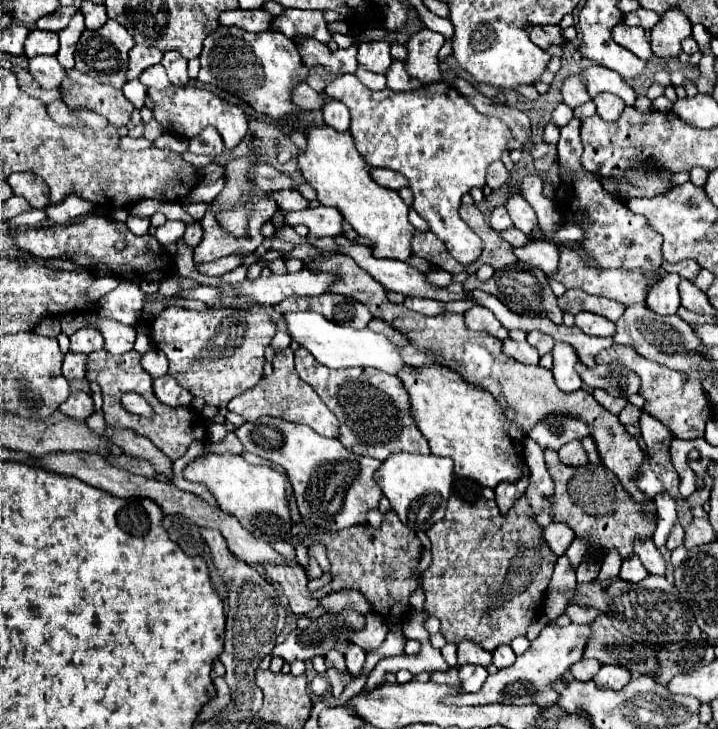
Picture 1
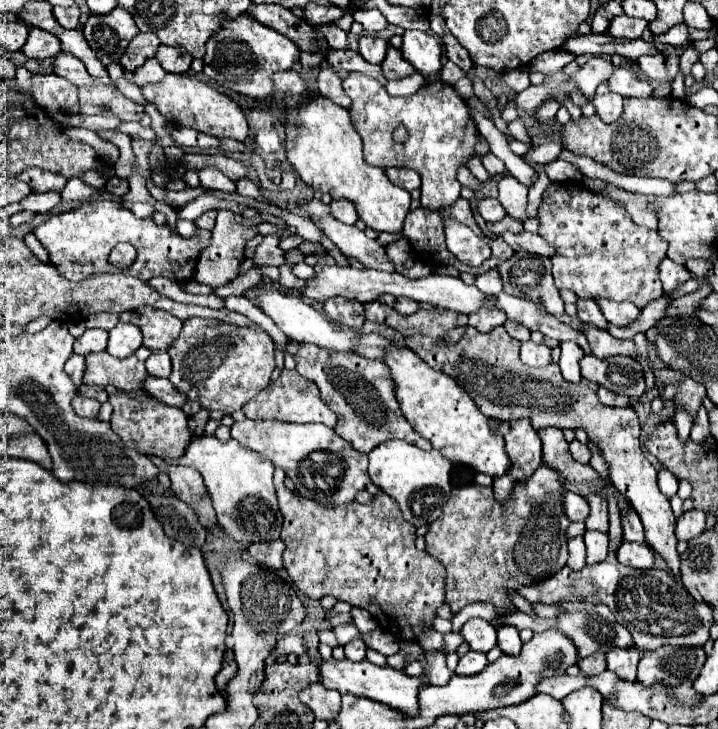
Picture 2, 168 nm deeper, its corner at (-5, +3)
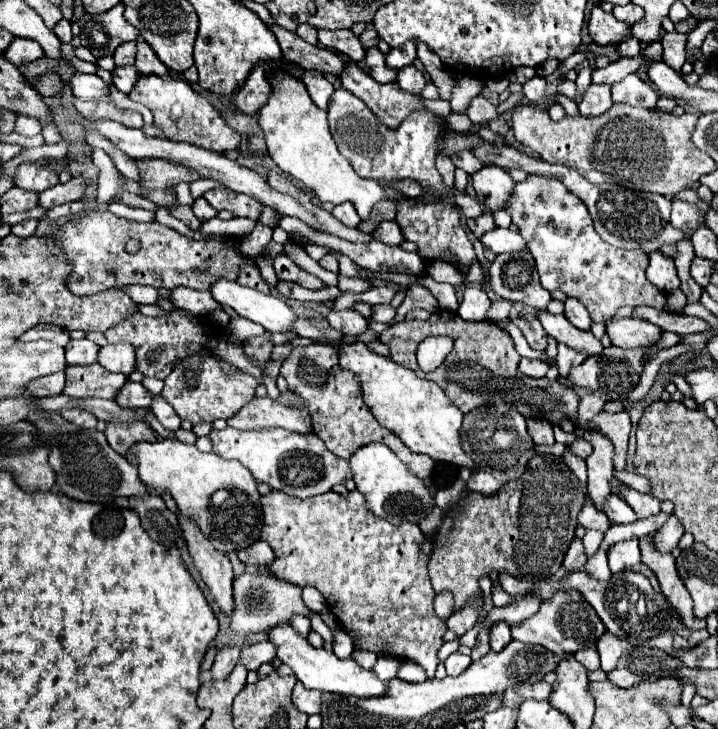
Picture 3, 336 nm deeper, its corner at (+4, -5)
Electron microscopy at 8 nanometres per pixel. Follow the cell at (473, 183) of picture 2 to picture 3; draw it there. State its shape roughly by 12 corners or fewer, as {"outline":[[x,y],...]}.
{"outline":[[440,154],[436,168],[446,188],[454,186],[456,166],[448,156]]}

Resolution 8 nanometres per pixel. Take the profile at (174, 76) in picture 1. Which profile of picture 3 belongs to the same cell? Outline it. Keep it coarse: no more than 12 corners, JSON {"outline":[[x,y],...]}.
{"outline":[[138,38],[136,64],[140,74],[168,76],[170,70],[154,50]]}

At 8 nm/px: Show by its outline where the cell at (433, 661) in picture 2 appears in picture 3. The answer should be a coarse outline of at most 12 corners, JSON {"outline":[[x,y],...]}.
{"outline":[[358,490],[262,496],[270,572],[432,680],[424,534]]}

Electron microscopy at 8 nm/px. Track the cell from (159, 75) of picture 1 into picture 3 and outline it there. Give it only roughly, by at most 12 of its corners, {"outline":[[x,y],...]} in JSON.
{"outline":[[134,66],[112,72],[116,88],[128,92],[136,86],[140,72]]}

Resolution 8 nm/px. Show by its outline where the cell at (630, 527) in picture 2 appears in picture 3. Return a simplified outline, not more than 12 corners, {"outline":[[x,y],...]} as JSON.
{"outline":[[616,494],[608,496],[606,516],[612,524],[630,524],[638,518]]}

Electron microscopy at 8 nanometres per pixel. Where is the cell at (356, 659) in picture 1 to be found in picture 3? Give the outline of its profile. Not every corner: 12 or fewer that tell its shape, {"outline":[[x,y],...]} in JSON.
{"outline":[[334,630],[334,654],[344,660],[354,652],[354,640]]}

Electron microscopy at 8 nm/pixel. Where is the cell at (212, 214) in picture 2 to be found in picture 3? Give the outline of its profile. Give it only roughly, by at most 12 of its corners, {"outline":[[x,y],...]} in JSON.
{"outline":[[204,198],[194,200],[192,212],[200,222],[218,214]]}

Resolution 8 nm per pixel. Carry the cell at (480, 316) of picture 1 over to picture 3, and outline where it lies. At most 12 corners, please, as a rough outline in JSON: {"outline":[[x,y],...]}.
{"outline":[[472,264],[464,276],[458,314],[466,322],[484,322],[492,302],[482,290],[484,274]]}

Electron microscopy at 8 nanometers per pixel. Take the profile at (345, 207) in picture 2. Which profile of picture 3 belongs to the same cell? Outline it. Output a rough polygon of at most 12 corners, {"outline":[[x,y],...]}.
{"outline":[[348,202],[334,206],[332,216],[356,228],[360,216]]}

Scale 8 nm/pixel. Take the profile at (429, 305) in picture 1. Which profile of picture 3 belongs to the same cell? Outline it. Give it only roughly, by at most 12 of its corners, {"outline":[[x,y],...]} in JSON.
{"outline":[[390,304],[374,306],[374,322],[392,324],[396,310]]}

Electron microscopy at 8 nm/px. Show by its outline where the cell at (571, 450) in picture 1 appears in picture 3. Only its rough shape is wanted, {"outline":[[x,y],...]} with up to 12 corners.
{"outline":[[584,438],[570,444],[570,452],[574,456],[586,458],[592,452],[590,446]]}

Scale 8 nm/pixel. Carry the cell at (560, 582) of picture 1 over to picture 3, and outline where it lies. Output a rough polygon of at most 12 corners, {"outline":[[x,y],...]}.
{"outline":[[574,538],[562,566],[582,570],[586,564],[582,540]]}

